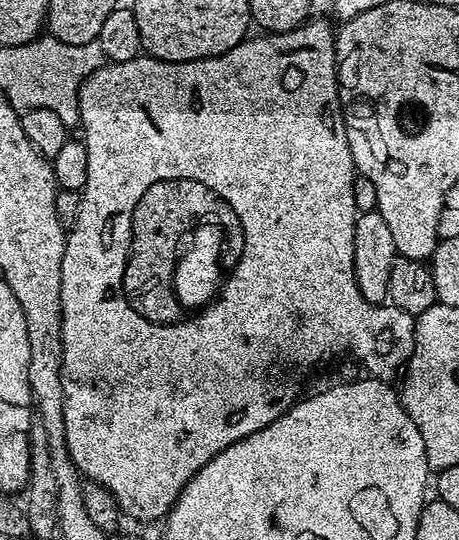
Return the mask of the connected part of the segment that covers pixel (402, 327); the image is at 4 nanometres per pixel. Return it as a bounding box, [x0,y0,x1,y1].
[61,16,415,520]

